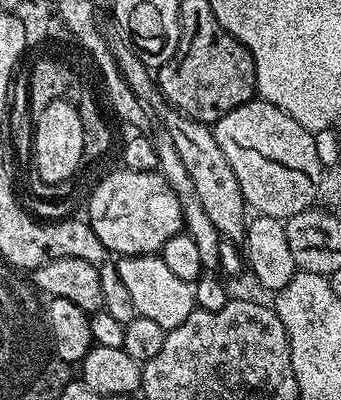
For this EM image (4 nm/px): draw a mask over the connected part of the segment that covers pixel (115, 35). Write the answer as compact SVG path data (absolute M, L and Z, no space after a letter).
M117 31L105 34L108 47L118 64L119 71L127 81L127 86L135 92L139 100L147 106L162 104L158 109L158 117L162 120L161 128L176 145L177 154L181 162L188 169L188 174L195 183L196 192L203 204L204 211L208 213L209 219L227 241L241 242L246 236L246 222L248 220L248 206L244 195L240 191L240 183L236 179L236 171L224 159L224 151L220 151L220 143L216 143L213 128L205 121L193 121L191 117L185 117L183 113L163 103L164 98L156 88L155 78L151 70L142 62L141 56L136 52L133 45Z

